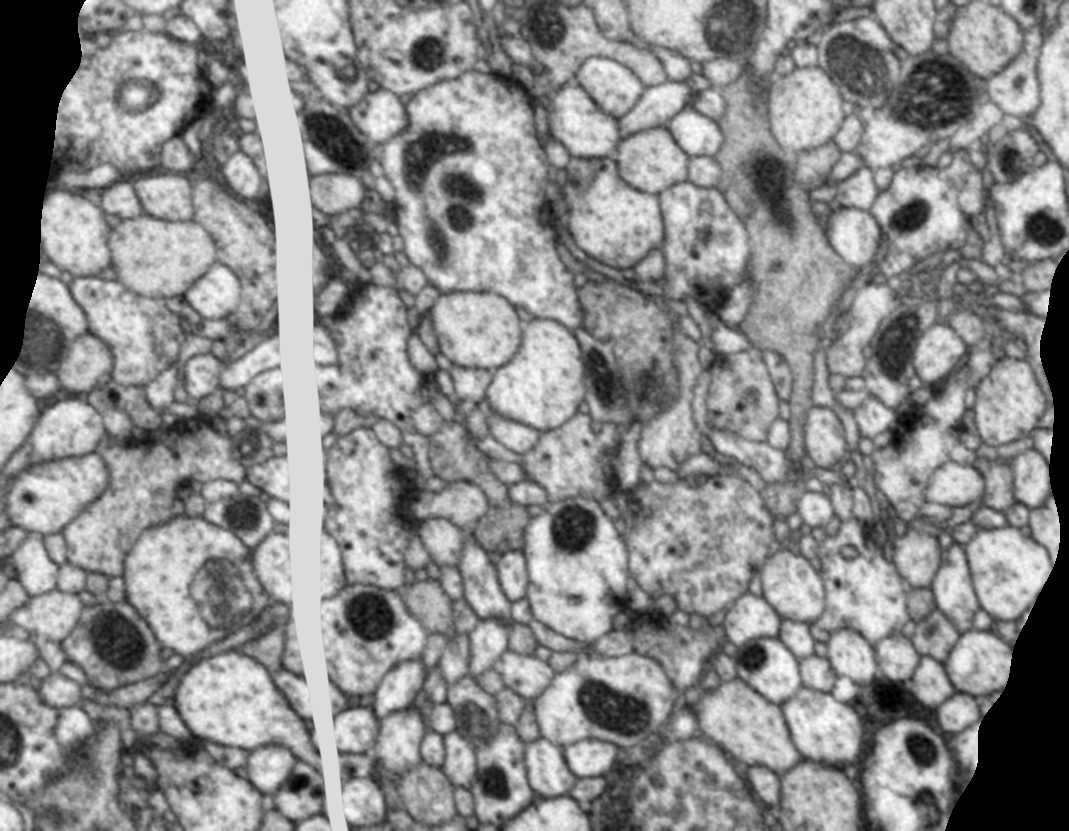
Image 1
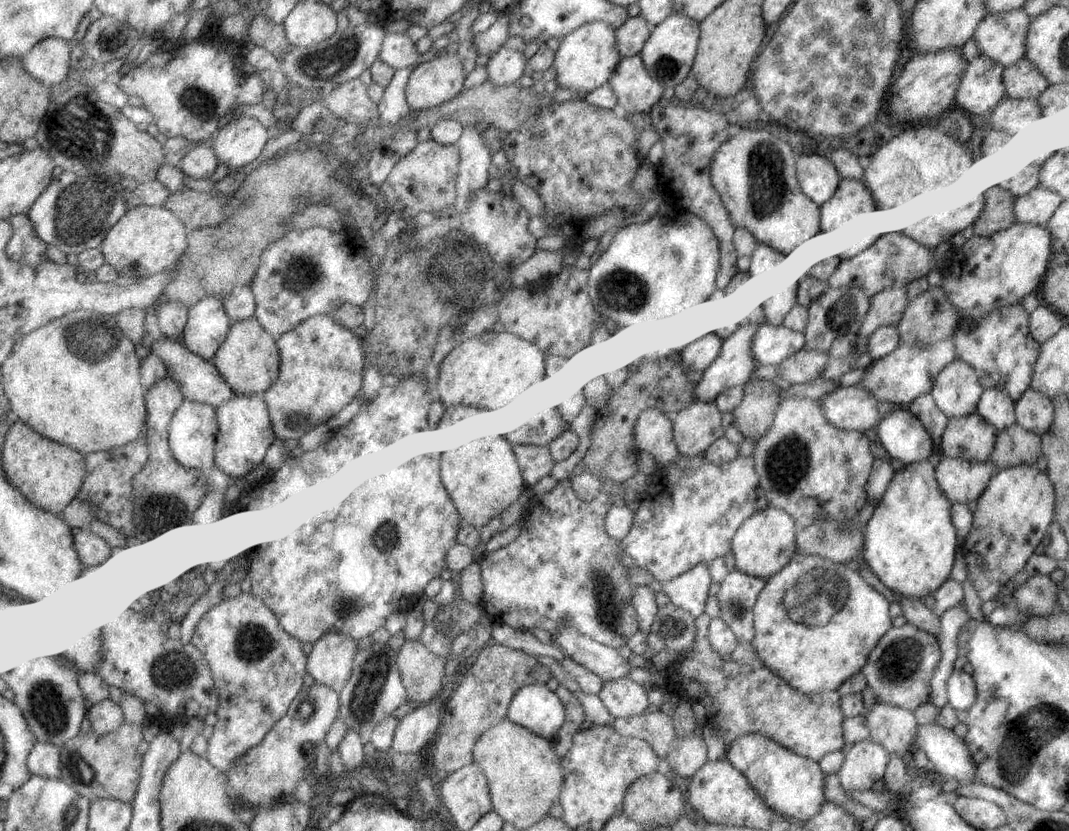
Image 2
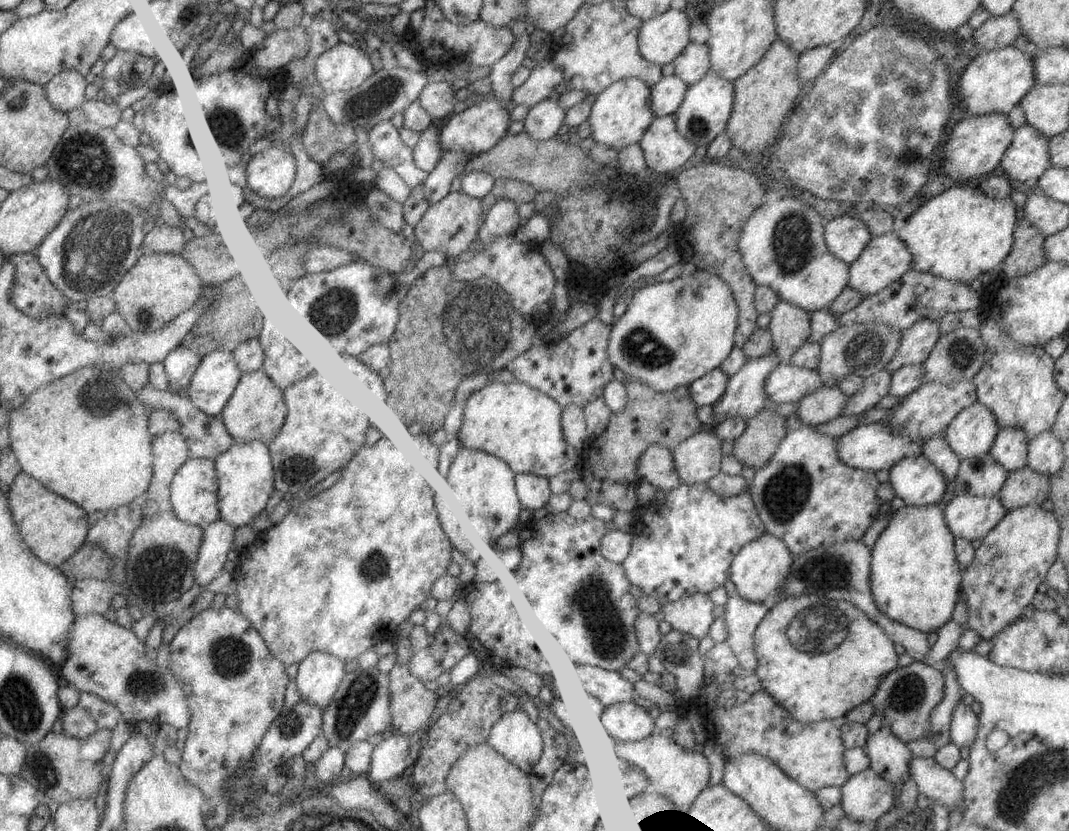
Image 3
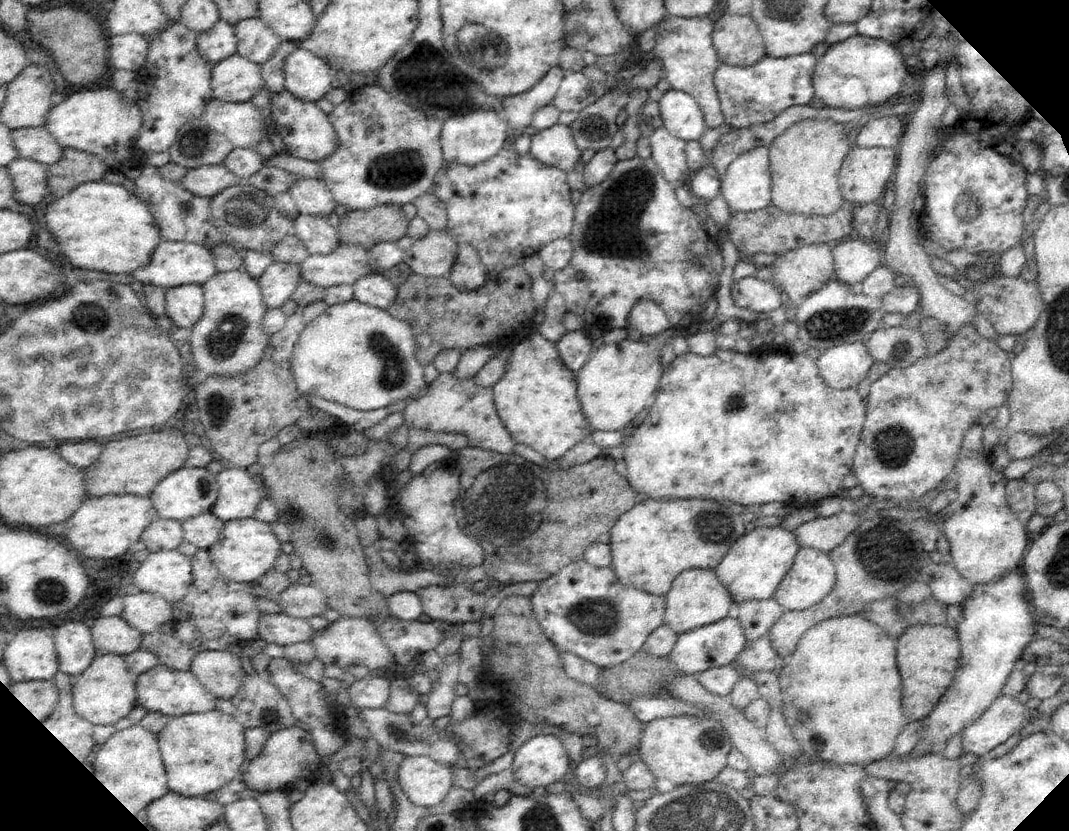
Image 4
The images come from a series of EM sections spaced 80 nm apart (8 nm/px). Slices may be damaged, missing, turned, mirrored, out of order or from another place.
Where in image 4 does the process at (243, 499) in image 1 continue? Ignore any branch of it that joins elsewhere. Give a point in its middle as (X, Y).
(519, 109)

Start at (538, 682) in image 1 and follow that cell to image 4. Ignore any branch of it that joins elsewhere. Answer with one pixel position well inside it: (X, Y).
(278, 282)

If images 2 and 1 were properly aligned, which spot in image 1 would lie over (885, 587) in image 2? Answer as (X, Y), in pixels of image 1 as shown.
(200, 662)

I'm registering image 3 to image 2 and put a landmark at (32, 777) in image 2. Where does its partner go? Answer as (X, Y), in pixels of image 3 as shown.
(1, 779)

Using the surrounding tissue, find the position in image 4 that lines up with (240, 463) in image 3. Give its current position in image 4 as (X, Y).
(751, 570)

